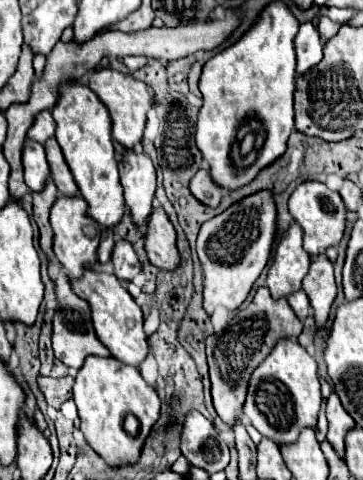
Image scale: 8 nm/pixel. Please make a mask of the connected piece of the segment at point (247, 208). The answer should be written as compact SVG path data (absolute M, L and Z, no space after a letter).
M270 191L254 193L202 225L196 251L204 273L202 295L206 313L212 313L216 307L236 311L244 303L254 281L268 263L274 231L276 231L276 207Z

